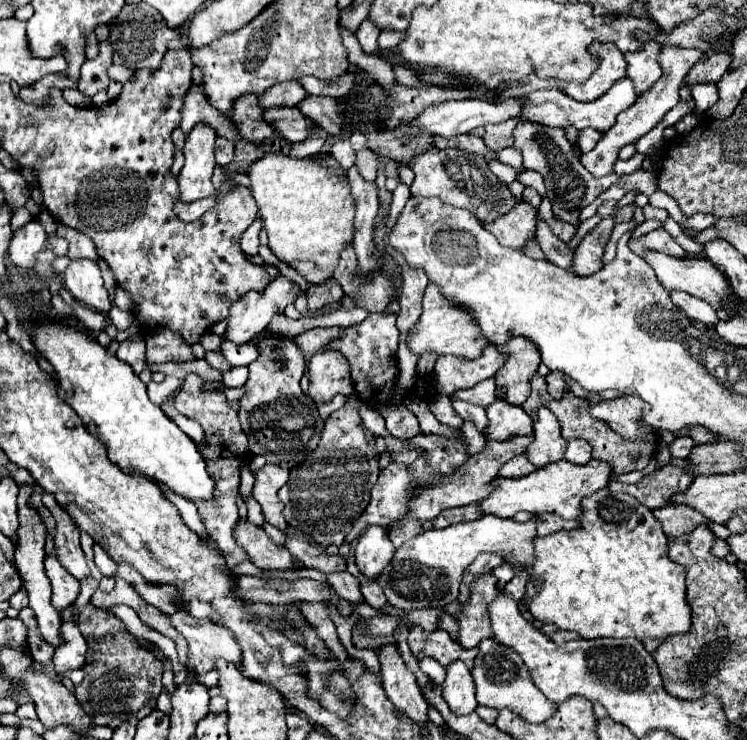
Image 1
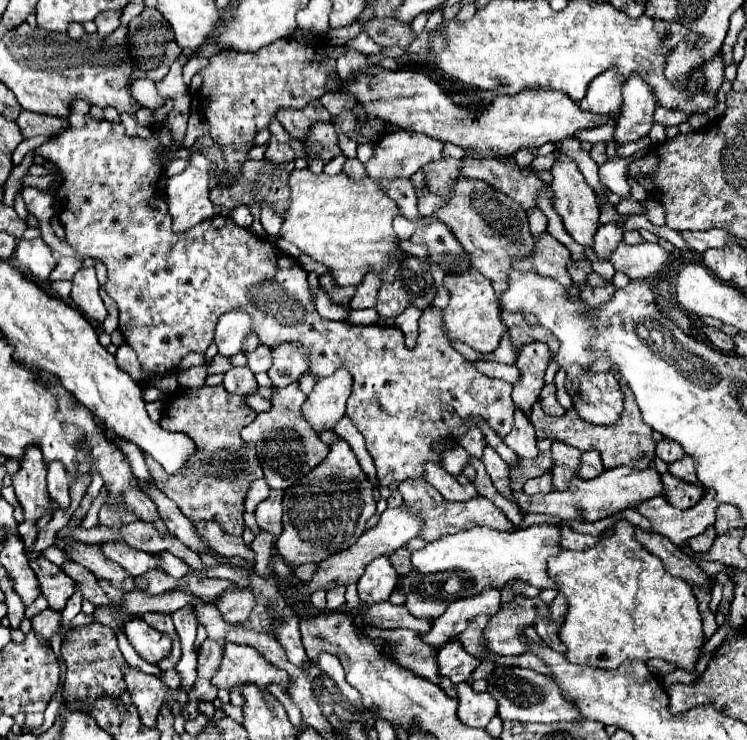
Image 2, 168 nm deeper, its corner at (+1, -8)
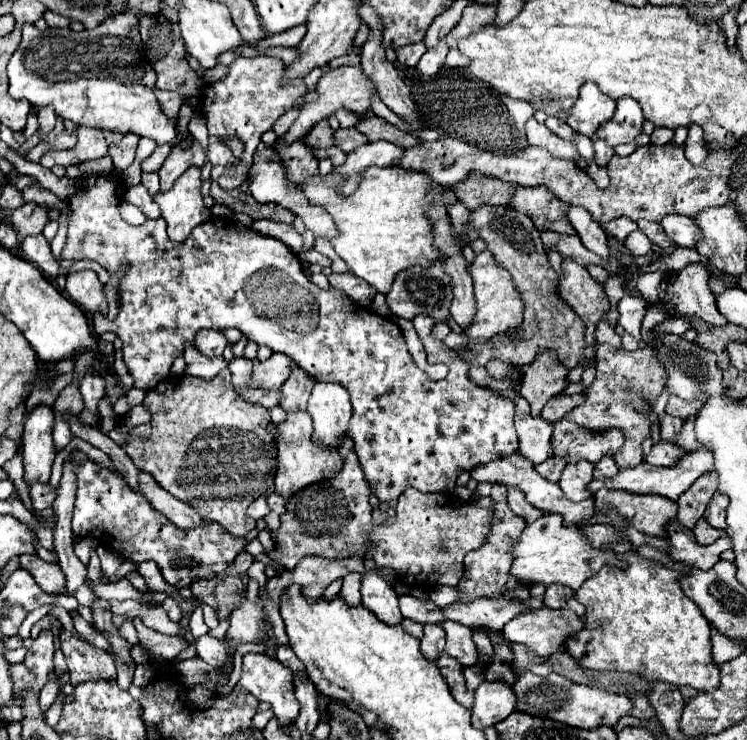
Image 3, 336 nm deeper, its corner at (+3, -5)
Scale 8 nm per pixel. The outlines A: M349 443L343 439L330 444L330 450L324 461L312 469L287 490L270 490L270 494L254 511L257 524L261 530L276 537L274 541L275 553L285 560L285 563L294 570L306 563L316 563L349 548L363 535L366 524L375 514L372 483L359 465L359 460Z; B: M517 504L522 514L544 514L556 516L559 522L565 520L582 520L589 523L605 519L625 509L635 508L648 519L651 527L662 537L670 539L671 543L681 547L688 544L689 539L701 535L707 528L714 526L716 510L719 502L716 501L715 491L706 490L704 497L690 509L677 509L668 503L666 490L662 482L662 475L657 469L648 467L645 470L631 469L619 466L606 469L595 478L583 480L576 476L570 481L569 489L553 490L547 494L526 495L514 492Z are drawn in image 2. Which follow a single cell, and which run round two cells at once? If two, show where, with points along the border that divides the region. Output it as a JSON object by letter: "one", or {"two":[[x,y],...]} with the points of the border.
{"A":{"two":[[284,490],[281,502],[281,532],[276,538]]},"B":{"two":[[665,496],[653,495],[635,506]]}}

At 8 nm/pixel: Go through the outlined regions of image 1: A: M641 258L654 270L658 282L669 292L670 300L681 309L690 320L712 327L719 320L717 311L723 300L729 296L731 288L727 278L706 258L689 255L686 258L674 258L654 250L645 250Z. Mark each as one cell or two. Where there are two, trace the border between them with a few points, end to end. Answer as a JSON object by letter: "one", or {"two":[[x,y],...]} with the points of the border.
{"A":{"two":[[668,291],[671,289],[683,290],[688,294],[701,298],[715,310]]}}

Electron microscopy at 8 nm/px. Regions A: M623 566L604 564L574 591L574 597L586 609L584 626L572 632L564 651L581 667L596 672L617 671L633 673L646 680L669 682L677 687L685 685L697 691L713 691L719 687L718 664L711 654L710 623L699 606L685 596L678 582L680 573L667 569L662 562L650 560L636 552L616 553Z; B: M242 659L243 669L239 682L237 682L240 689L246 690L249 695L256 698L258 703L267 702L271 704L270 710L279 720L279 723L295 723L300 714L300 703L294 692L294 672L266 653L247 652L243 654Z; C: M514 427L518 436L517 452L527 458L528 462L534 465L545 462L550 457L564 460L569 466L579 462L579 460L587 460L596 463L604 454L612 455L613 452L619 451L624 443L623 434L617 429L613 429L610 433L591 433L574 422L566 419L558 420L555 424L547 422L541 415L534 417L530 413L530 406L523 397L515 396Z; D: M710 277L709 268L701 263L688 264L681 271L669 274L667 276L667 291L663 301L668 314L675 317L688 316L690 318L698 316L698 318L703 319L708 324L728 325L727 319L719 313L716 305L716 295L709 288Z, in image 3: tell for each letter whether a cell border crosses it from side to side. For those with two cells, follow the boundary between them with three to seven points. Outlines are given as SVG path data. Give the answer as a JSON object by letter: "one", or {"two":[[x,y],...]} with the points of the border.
{"A":"one","B":"one","C":{"two":[[553,424],[549,441],[551,456]]},"D":"one"}

